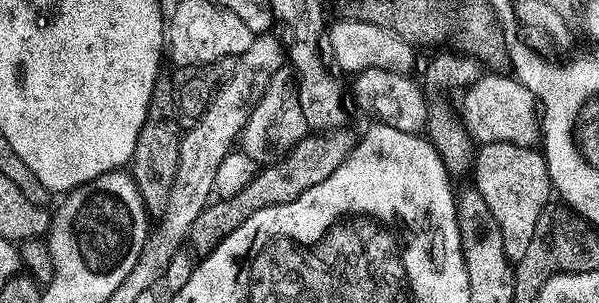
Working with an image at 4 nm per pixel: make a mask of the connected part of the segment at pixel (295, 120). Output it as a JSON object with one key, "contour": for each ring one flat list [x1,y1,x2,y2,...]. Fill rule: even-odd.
{"contour":[[286,66,273,75,269,84,264,85,245,128,240,132,239,148,258,165,268,166,282,160,310,132,307,118,303,118,301,85,292,67]]}

